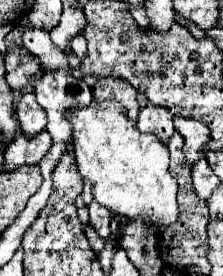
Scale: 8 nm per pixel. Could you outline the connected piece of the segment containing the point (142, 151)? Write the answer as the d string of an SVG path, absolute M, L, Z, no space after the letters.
M115 100L93 102L69 116L73 120L75 160L79 174L91 184L95 200L129 220L143 220L151 234L159 234L179 218L177 182L169 174L169 150L153 134L137 132Z

